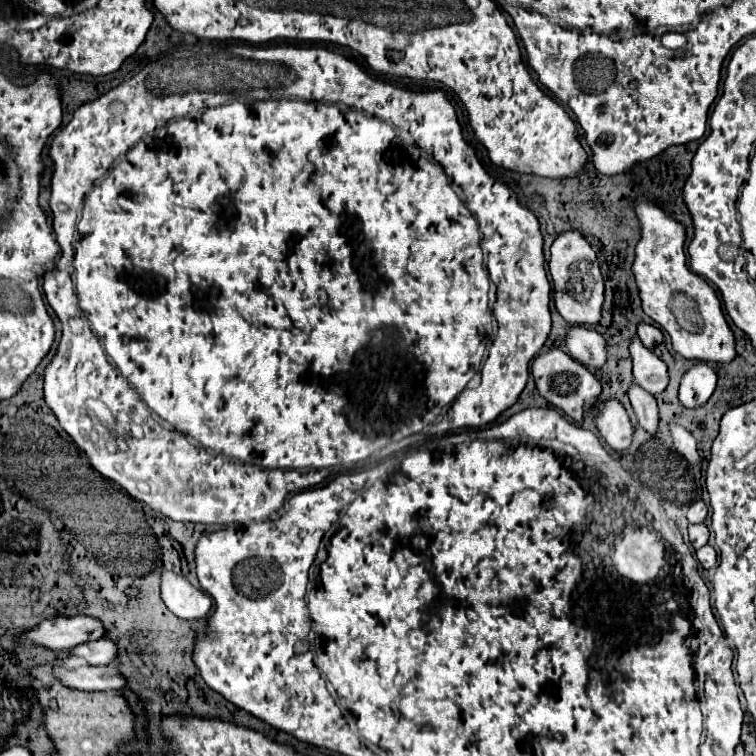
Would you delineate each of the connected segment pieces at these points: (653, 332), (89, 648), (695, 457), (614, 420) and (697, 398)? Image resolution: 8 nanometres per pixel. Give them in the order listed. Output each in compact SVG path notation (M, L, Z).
M640 324L638 326L638 338L642 340L642 344L648 350L654 350L654 346L662 344L662 332L656 326L648 326L648 324Z
M104 638L104 640L94 640L94 642L80 644L80 646L72 648L70 654L84 658L88 664L100 666L100 664L114 664L118 654L120 654L120 648L114 640Z
M670 426L670 432L672 432L672 440L674 440L674 448L678 454L682 454L690 466L700 466L702 464L702 458L698 454L698 448L696 448L696 438L684 430L682 426Z
M608 400L600 406L596 414L596 426L604 442L616 450L628 450L634 438L634 428L630 424L630 418L624 410L624 406L618 400Z
M708 364L692 366L680 382L680 402L686 408L700 408L716 388L716 372Z

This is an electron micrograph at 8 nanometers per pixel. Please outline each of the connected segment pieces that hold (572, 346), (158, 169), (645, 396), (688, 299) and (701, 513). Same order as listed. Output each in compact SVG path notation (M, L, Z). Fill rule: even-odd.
M570 328L566 346L570 356L588 368L602 368L606 364L606 340L592 328Z
M200 44L200 46L194 46L194 48L192 48L192 50L182 50L182 52L174 52L174 54L172 54L172 56L168 56L168 60L166 60L166 62L164 62L164 60L162 60L162 62L152 62L152 64L148 64L148 72L146 72L146 74L144 74L144 76L140 76L140 74L138 74L138 76L134 76L134 78L130 78L130 80L128 80L128 82L126 82L126 80L124 80L124 82L122 82L122 84L118 84L118 86L116 86L116 88L112 88L112 90L108 90L108 92L106 92L106 94L102 94L102 96L100 96L100 98L96 98L96 100L92 100L92 102L86 102L86 104L82 104L82 106L80 106L80 108L78 108L78 110L76 110L76 112L74 112L74 116L72 116L72 120L70 120L70 124L68 124L68 126L66 126L66 128L62 128L62 130L60 130L60 132L58 132L58 134L56 134L56 136L54 136L54 140L52 140L52 144L50 144L50 148L48 148L48 156L50 156L50 160L52 160L52 166L54 166L54 170L52 170L52 182L50 182L50 200L48 200L48 202L50 202L50 208L52 208L52 214L54 214L54 232L56 232L56 236L57 236L57 242L58 242L58 243L59 243L59 244L60 244L60 248L62 248L62 256L60 256L60 260L58 260L58 262L56 262L56 266L54 266L54 268L50 268L50 270L46 270L46 272L44 272L44 276L42 276L42 278L44 278L44 294L46 294L46 300L48 300L48 304L50 304L50 306L52 306L52 310L54 310L54 312L55 312L55 314L56 314L56 316L58 316L58 320L60 320L60 324L62 324L62 338L60 338L60 344L58 344L58 348L56 348L56 354L54 354L54 358L52 358L52 360L50 360L50 364L48 364L48 366L46 366L46 370L44 370L44 387L43 387L43 389L44 389L44 400L46 400L46 404L48 404L48 408L50 408L50 410L52 410L52 412L54 412L54 414L56 414L56 418L58 418L58 422L60 422L60 426L62 426L62 428L64 428L64 432L66 432L66 434L68 434L68 436L70 436L70 438L72 438L72 440L74 440L74 444L76 444L76 446L78 446L78 448L80 448L80 450L82 450L82 452L84 452L84 454L86 454L86 456L88 456L88 460L90 460L90 464L92 464L92 468L94 468L94 470L98 470L98 472L100 472L100 474L102 474L102 476L104 476L104 478L108 478L108 480L112 480L112 482L116 482L116 484L118 484L118 486L122 486L122 488L124 488L124 490L126 490L126 492L128 492L128 494L130 494L130 496L132 496L132 498L134 498L134 500L140 500L140 502L144 502L144 504L148 504L148 506L150 506L150 508L152 508L152 510L156 510L156 512L160 512L160 514L164 514L164 516L168 516L168 518L172 518L172 520L180 520L180 522L196 522L196 524L205 524L205 525L218 525L218 526L222 526L222 527L224 527L224 526L228 526L228 525L236 525L236 524L237 524L237 526L242 526L242 527L244 527L244 526L248 526L248 525L249 525L249 524L250 524L250 523L251 523L251 522L253 522L253 521L258 521L258 520L268 520L268 518L272 518L272 516L280 516L280 514L282 514L282 510L284 510L284 502L286 502L286 498L288 498L288 496L292 496L292 494L298 494L298 492L300 492L300 490L308 490L308 488L314 488L314 486L316 486L316 484L322 484L322 482L324 482L324 480L326 480L326 478L330 478L330 476L332 476L332 474L334 474L334 466L346 466L346 464L356 464L356 462L360 462L360 460L366 460L366 458L370 458L370 456L372 456L372 454L374 454L374 452L376 452L376 450L380 450L380 448L384 448L384 446L386 446L386 444L390 444L390 442L394 442L394 440L402 440L402 438L406 438L406 436L410 436L410 434L414 434L414 432L420 432L420 430L422 430L422 428L424 428L424 426L428 426L428 424L432 424L432 422L434 422L434 418L436 418L436 416L438 416L438 414L440 414L440 410L442 410L442 406L444 406L444 404L450 404L450 402L452 402L452 400L454 400L454 398L456 398L456 396L458 396L458 394L460 394L460 392L462 392L462 390L464 390L464 388L466 388L466 384L468 384L468 382L470 382L470 380L472 380L472 378L474 378L474 374L476 374L476 372L478 372L478 370L480 370L480 362L482 362L482 356L484 356L484 352L486 352L486 346L488 346L488 342L492 342L492 340L494 340L494 336L496 336L496 334L494 334L494 316L496 316L496 320L498 320L498 326L500 326L500 328L498 328L498 338L496 338L496 340L494 340L494 344L492 344L492 346L490 346L490 354L488 354L488 358L486 358L486 362L484 362L484 366L482 366L482 384L480 384L480 386L478 386L478 388L476 388L476 390L464 390L464 392L462 392L462 394L460 394L460 396L458 396L458 400L456 400L456 402L454 402L454 404L452 404L452 408L450 408L450 412L446 412L446 414L444 414L444 418L442 418L442 422L440 422L440 424L436 424L436 432L448 432L448 430L452 430L452 428L482 428L482 426L488 426L488 424L492 424L492 422L494 422L494 420L496 420L496 418L498 418L498 416L500 416L500 414L502 414L502 412L504 412L504 410L508 410L508 408L510 408L510 406L512 406L512 404L514 404L514 402L516 402L516 400L518 400L518 396L520 396L520 394L522 394L522 390L524 390L524 386L526 386L526 382L528 382L528 376L530 376L530 372L528 372L528 366L530 366L530 360L532 360L532 358L536 358L536 354L538 354L538 352L540 352L540 348L542 348L542 346L544 346L544 342L546 342L546 338L548 338L548 334L550 334L550 306L548 306L548 304L550 304L550 282L548 282L548 276L546 276L546 266L544 266L544 262L546 262L546 258L544 258L544 252L542 252L542 234L540 234L540 222L538 222L538 218L536 218L536 216L534 216L534 212L532 212L532 210L528 210L528 208L526 208L526 206L522 206L522 204L520 204L520 202L518 202L518 196L516 196L516 192L514 192L514 190L512 190L512 188L510 188L510 186L508 186L508 184L504 184L504 182L502 182L502 180L498 180L498 178L494 178L494 176L490 176L490 174L488 174L488 172L486 172L486 168L484 168L484 166L482 166L482 162L480 162L480 160L478 160L478 158L476 158L476 152L474 152L474 148L472 148L472 146L470 146L470 144L468 144L468 142L466 142L466 140L464 140L464 136L462 136L462 130L460 130L460 124L458 124L458 118L456 118L456 112L454 112L454 108L452 108L452 104L450 104L450 102L448 102L448 100L446 100L446 96L444 96L444 94L442 94L442 92L440 92L440 90L408 90L408 88L400 88L400 86L396 86L396 84L390 84L390 82L382 82L382 80L376 80L376 78L374 78L374 76L372 76L372 74L368 74L368 72L366 72L366 70L364 70L364 68L360 68L360 66L358 66L358 64L356 64L356 62L354 62L354 60L348 60L348 58L346 58L346 56L342 56L342 54L336 54L336 52L330 52L330 50L326 50L326 48L316 48L316 46L294 46L294 45L292 45L292 44L278 44L278 46L244 46L244 44L214 44L214 46L212 46L212 44ZM150 72L154 72L154 90L152 90L152 88L148 88L148 86L146 86L146 80L148 80L148 76L150 76ZM278 96L290 96L290 98L300 98L300 100L288 100L288 98L282 98L282 100L270 100L270 98L278 98ZM310 100L342 100L342 102L338 102L338 104L328 104L328 102L310 102ZM114 104L116 104L116 106L120 106L120 108L122 108L122 110L120 110L120 112L112 112L112 106L114 106ZM398 128L406 128L406 130L408 130L408 132L410 132L410 136L414 136L414 142L416 142L416 144L418 144L418 146L416 146L416 144L414 144L414 142L412 142L412 140L402 140L402 138L398 138L398 136L396 136L396 132L398 132ZM116 156L118 156L118 158L120 158L120 160L118 160L118 162L116 162L116 166L112 166L112 162L114 162L114 158L116 158ZM488 276L489 276L489 280L490 280L490 281L491 281L491 282L494 282L494 284L496 284L496 288L498 288L498 300L496 300L496 304L494 304L494 316L492 316L492 312L490 312L490 308L488 308ZM71 318L82 318L82 320L92 320L92 322L90 322L90 324L86 324L86 328L84 328L84 332L82 332L82 334L75 334L75 333L73 333L73 331L72 331L72 329L71 329L71 327L70 327L70 324L69 324L69 320L70 320L70 319L71 319ZM416 342L418 342L418 348L440 348L440 350L438 350L438 352L432 352L432 358L418 358L418 408L416 408L416 406L414 406L414 400L416 400L416 398L414 398L414 394L416 394L416 392L414 392L414 390L416 390L416 358L408 358L408 356L410 356L410 350L414 350L414 346L416 346Z
M632 384L630 402L632 402L634 414L638 416L638 424L654 436L658 432L658 422L660 422L656 398L650 396L648 392L642 392L642 388L638 388L636 384Z
M636 200L636 214L642 224L642 238L636 246L632 272L642 298L642 310L672 338L672 348L686 360L728 364L734 360L734 334L722 314L716 292L704 278L690 272L684 256L684 226L672 220L658 206Z
M702 500L694 502L694 504L690 506L690 510L688 510L688 520L690 520L692 524L704 522L704 520L706 520L706 516L708 516L708 506L706 506Z

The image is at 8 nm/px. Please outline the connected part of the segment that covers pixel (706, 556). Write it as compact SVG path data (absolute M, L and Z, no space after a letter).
M702 546L700 550L696 550L696 558L700 560L700 564L704 568L712 568L716 564L716 550L712 546Z

